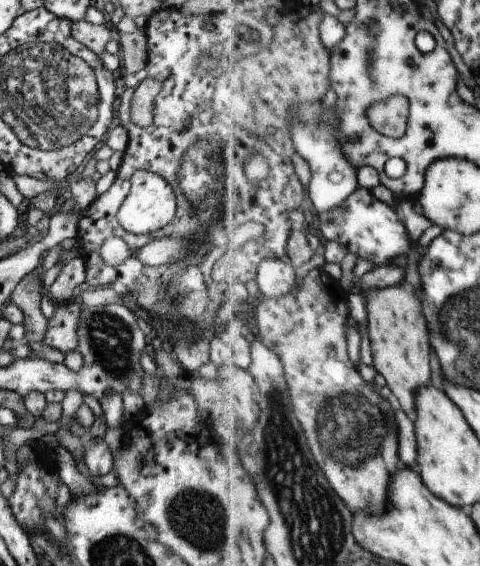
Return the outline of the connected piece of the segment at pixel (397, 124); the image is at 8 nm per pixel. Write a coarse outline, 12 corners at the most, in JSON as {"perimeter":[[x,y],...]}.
{"perimeter":[[395,95],[377,102],[369,116],[379,132],[405,138],[410,98]]}

